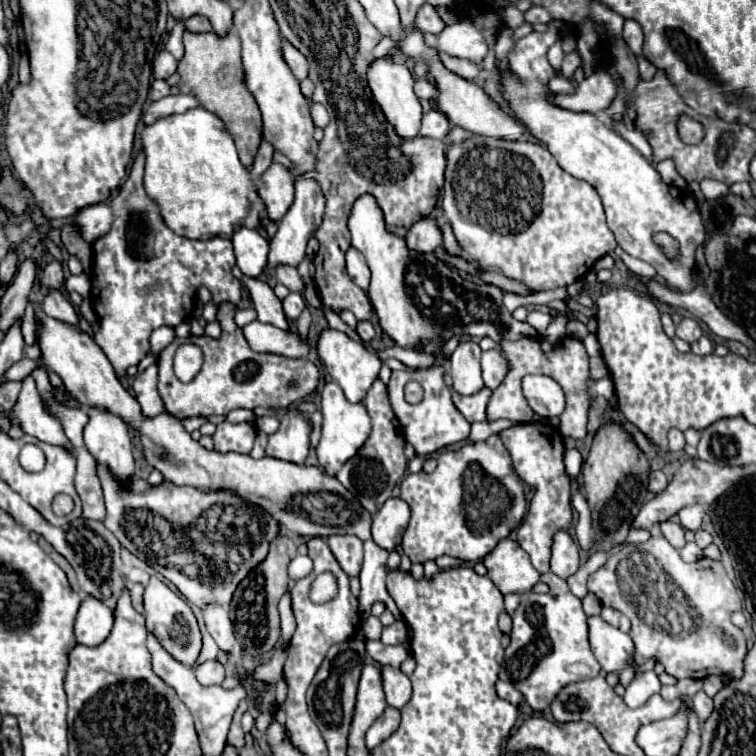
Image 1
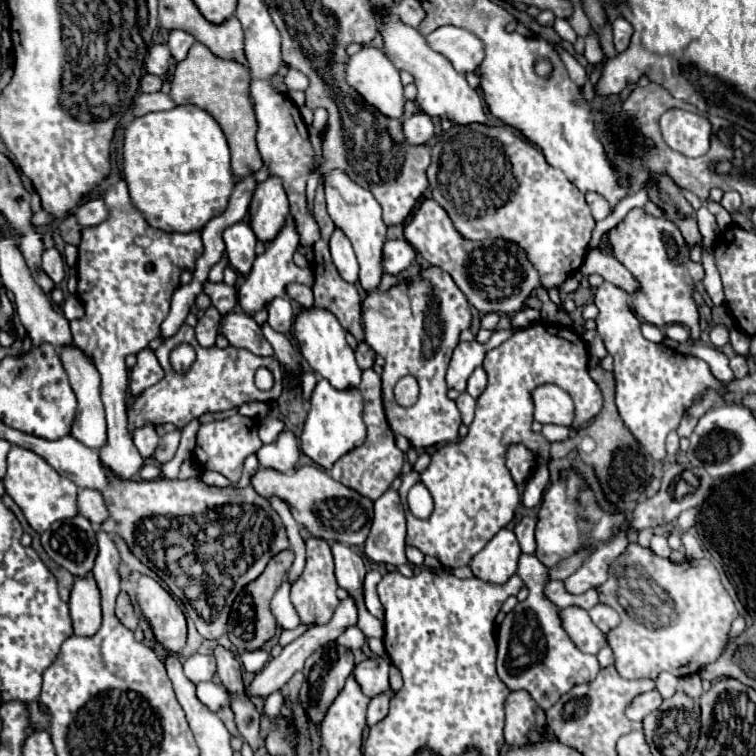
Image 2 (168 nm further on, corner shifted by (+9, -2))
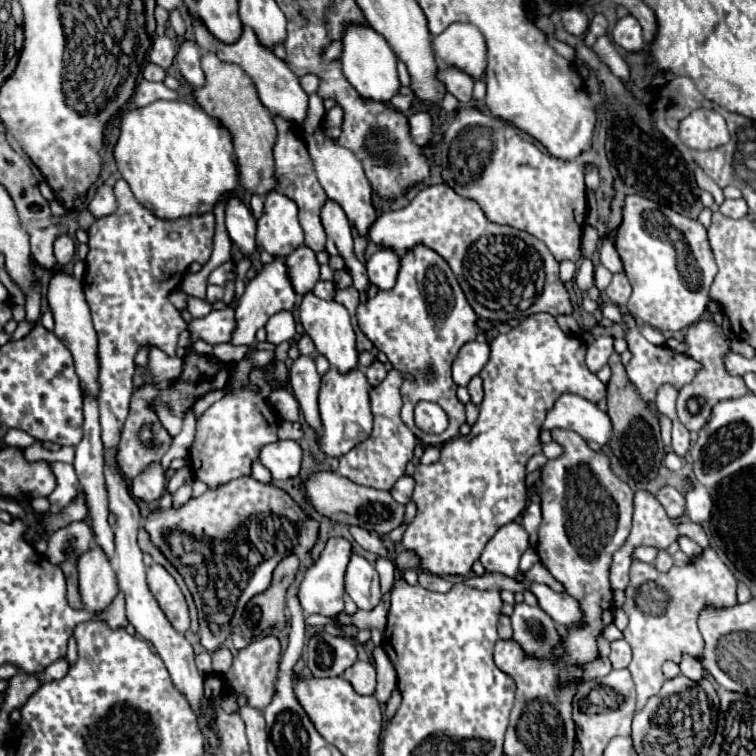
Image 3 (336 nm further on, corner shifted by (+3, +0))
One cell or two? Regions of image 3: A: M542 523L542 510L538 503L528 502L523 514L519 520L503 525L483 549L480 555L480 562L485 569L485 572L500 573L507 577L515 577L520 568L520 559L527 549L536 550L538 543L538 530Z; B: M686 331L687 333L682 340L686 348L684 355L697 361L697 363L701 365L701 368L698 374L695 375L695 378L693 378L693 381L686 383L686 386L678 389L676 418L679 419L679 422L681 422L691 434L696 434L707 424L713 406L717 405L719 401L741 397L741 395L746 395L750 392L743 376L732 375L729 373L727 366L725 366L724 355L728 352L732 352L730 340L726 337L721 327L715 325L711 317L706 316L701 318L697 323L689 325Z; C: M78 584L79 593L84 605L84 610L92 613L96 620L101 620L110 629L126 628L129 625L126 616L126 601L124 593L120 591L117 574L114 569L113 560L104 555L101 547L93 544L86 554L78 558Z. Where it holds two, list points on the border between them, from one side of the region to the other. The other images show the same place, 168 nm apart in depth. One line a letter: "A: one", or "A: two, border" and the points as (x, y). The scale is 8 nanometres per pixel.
A: two, border (519, 520), (528, 535), (528, 545), (530, 548)
B: one
C: two, border (119, 590), (110, 603), (95, 617)

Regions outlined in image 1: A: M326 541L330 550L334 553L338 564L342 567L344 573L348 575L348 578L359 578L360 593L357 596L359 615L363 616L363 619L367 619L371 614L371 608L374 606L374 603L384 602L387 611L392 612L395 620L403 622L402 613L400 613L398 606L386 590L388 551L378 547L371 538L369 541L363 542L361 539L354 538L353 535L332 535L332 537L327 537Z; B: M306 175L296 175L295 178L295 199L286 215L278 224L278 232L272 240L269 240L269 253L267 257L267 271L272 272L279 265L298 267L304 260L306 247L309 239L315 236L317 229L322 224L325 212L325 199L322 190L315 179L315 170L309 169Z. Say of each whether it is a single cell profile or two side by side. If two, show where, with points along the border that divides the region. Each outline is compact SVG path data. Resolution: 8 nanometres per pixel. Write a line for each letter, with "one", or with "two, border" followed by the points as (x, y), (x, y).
A: two, border (363, 542), (363, 557), (358, 574), (359, 577)
B: one

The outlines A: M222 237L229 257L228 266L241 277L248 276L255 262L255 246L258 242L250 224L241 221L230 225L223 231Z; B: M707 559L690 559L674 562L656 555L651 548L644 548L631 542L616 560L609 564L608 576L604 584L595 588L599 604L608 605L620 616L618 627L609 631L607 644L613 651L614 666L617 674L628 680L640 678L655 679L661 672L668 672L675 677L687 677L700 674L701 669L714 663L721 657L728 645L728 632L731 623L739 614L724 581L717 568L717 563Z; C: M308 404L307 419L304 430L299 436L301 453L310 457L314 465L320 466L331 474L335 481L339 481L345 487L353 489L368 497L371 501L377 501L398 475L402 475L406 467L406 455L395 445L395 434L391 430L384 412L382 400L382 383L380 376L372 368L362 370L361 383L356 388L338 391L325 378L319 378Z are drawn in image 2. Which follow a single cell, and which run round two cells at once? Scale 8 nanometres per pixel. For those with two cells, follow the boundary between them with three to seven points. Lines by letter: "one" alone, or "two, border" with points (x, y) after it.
A: one
B: one
C: two, border (355, 388), (363, 401), (364, 441), (346, 452), (330, 472)

